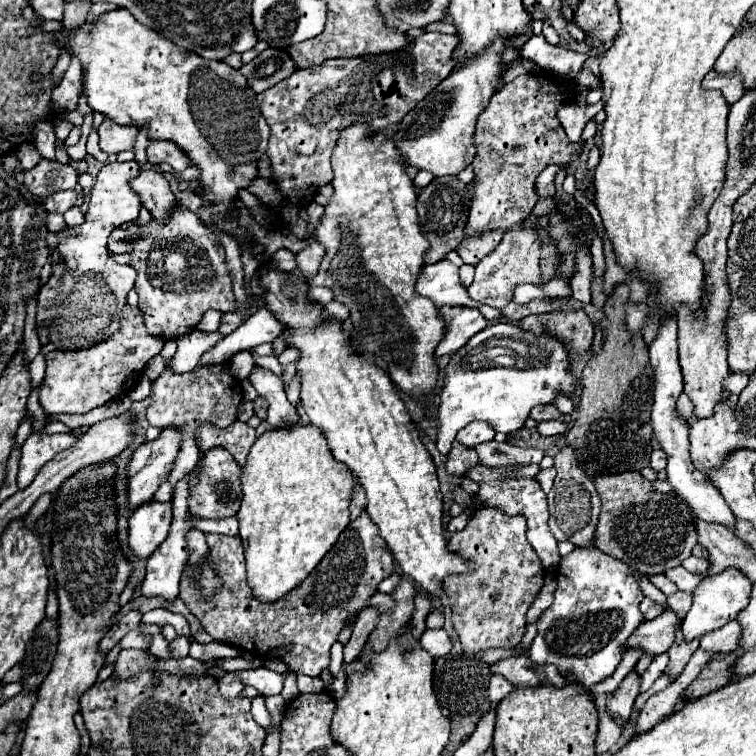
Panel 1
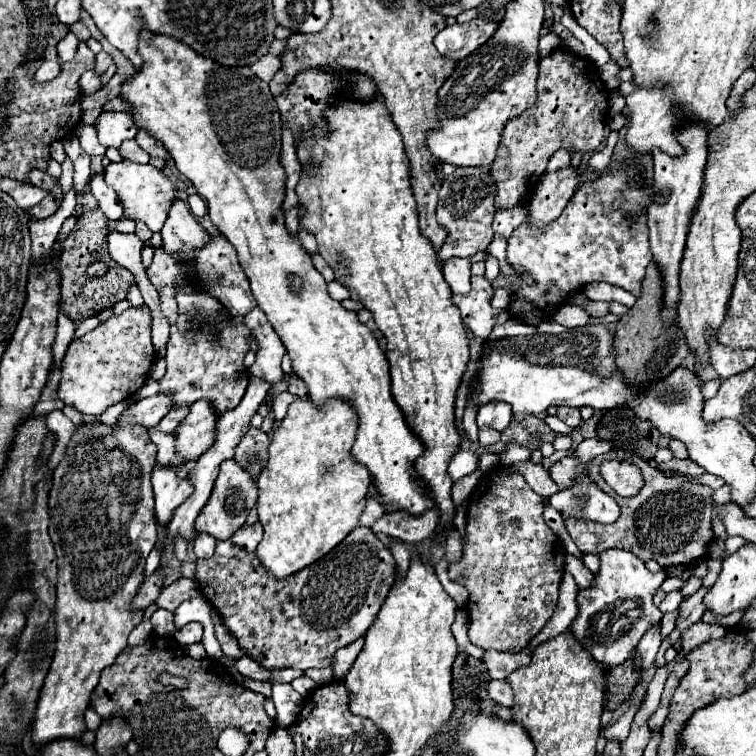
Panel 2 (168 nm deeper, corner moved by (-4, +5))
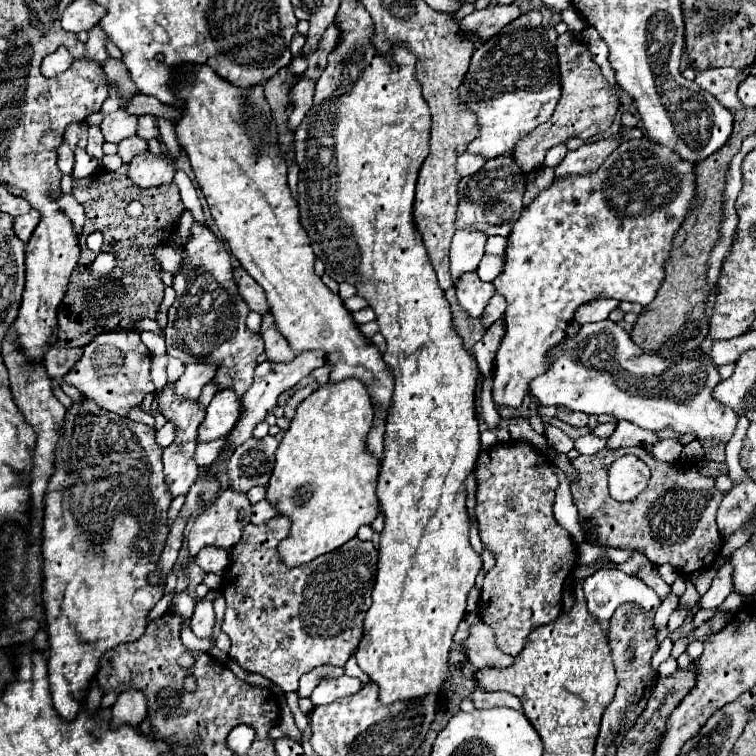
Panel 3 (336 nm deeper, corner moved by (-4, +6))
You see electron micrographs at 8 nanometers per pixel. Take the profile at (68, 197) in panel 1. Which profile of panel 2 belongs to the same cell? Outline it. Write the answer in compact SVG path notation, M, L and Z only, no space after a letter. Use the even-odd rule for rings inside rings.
M48 195L48 197L44 197L38 205L34 205L34 207L30 209L30 215L38 217L38 219L44 219L44 217L50 217L52 213L56 213L56 209L58 209L56 197L54 197L54 195Z

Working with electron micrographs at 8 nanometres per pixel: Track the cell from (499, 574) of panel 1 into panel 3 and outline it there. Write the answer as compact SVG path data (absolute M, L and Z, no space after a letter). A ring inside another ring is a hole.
M510 440L484 448L476 464L476 484L480 538L496 554L496 566L484 578L480 616L494 630L498 648L518 656L534 628L558 618L564 582L578 560L576 544L552 514L558 490L554 464L528 442Z

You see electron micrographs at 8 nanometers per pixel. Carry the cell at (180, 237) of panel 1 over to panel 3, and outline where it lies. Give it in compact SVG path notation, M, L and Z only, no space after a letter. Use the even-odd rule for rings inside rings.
M236 268L234 274L236 274L236 280L238 280L238 288L240 288L240 292L242 292L242 298L248 302L248 306L250 306L254 312L258 312L260 316L268 314L268 312L270 312L270 306L268 306L268 302L266 302L266 296L264 296L262 286L256 284L256 280L250 278L248 272L242 270L242 268Z

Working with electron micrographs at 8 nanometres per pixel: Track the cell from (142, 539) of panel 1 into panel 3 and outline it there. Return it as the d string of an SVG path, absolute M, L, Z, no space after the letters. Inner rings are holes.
M168 382L166 388L158 394L158 410L160 414L176 426L176 438L174 442L164 448L164 474L166 474L166 484L170 486L172 496L186 494L194 480L198 478L198 464L194 460L194 450L198 444L198 428L206 416L206 408L198 404L198 400L184 400L176 396L174 392L174 382Z

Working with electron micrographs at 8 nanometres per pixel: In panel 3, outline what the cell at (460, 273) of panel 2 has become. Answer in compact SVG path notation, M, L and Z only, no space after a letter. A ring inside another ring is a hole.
M476 228L468 230L458 230L452 238L450 246L450 270L454 282L458 276L464 272L474 272L484 256L484 246L486 246L488 236L484 232L478 232Z

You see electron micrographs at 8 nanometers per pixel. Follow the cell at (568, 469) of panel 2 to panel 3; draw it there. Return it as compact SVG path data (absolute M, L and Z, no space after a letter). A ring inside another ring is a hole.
M642 446L616 450L606 448L592 456L578 456L572 464L580 474L580 480L570 484L574 504L578 506L580 516L590 518L596 526L596 534L602 544L630 552L642 550L642 554L656 566L672 564L680 574L692 574L714 564L722 548L722 534L716 526L716 510L724 494L716 488L712 476L700 474L696 464L660 462ZM626 454L636 454L648 464L650 480L646 490L634 500L616 502L608 492L608 468L618 456Z

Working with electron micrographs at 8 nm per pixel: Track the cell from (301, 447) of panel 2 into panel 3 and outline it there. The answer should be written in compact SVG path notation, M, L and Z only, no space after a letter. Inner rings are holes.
M348 378L342 382L328 382L318 386L296 410L290 428L276 450L276 466L268 484L266 500L274 504L280 514L292 520L292 530L286 540L280 542L278 552L286 566L310 562L326 552L332 552L352 540L362 524L372 524L378 516L376 482L378 482L378 458L366 448L366 436L372 428L372 402L362 380Z

